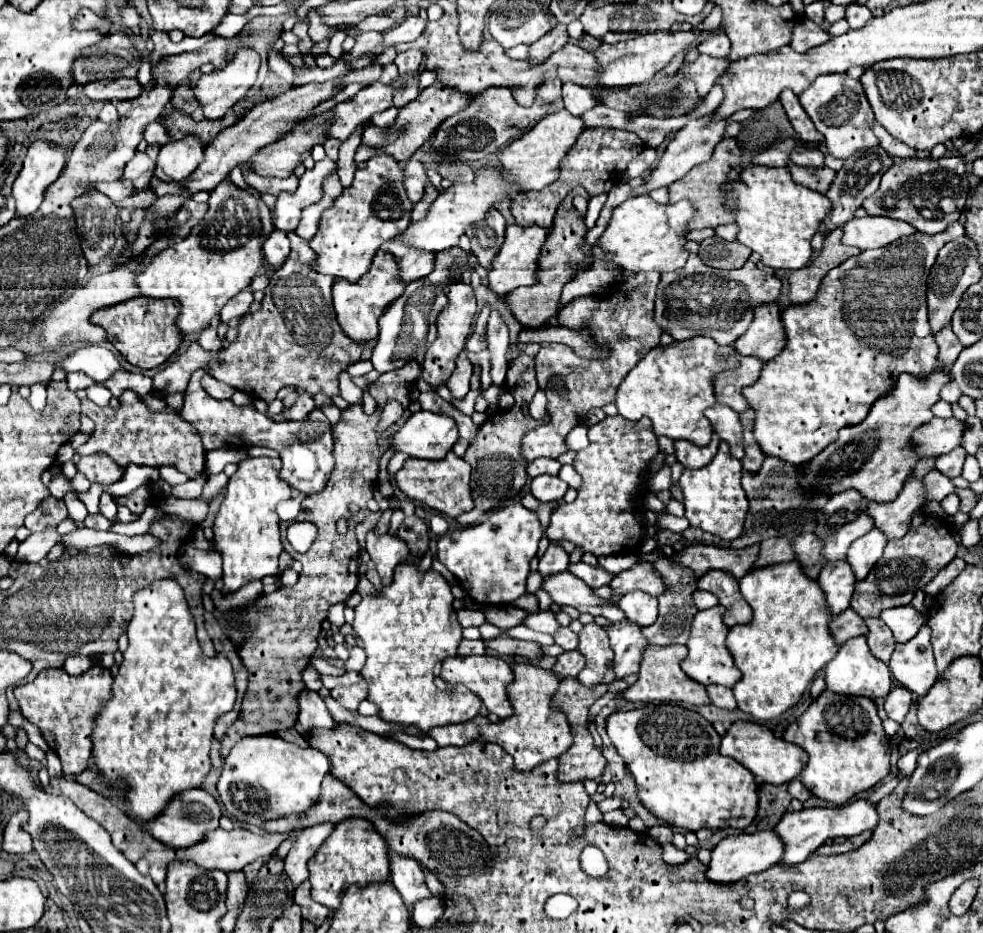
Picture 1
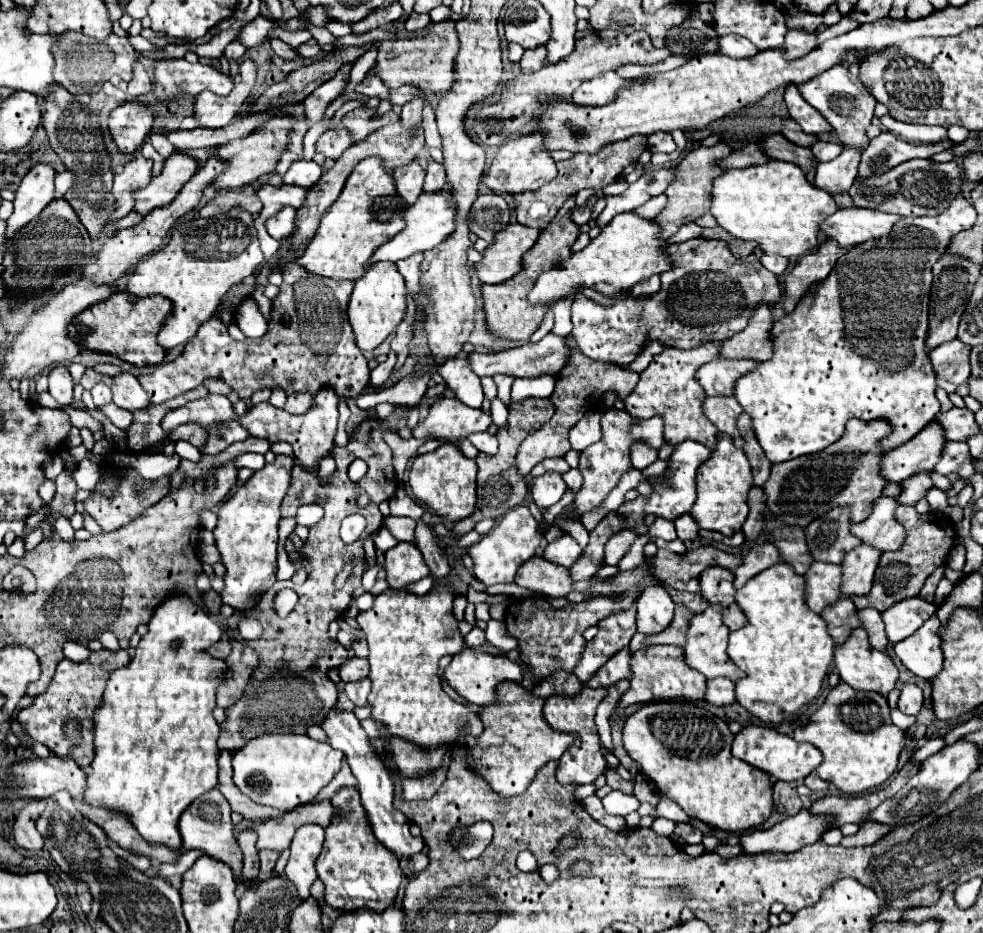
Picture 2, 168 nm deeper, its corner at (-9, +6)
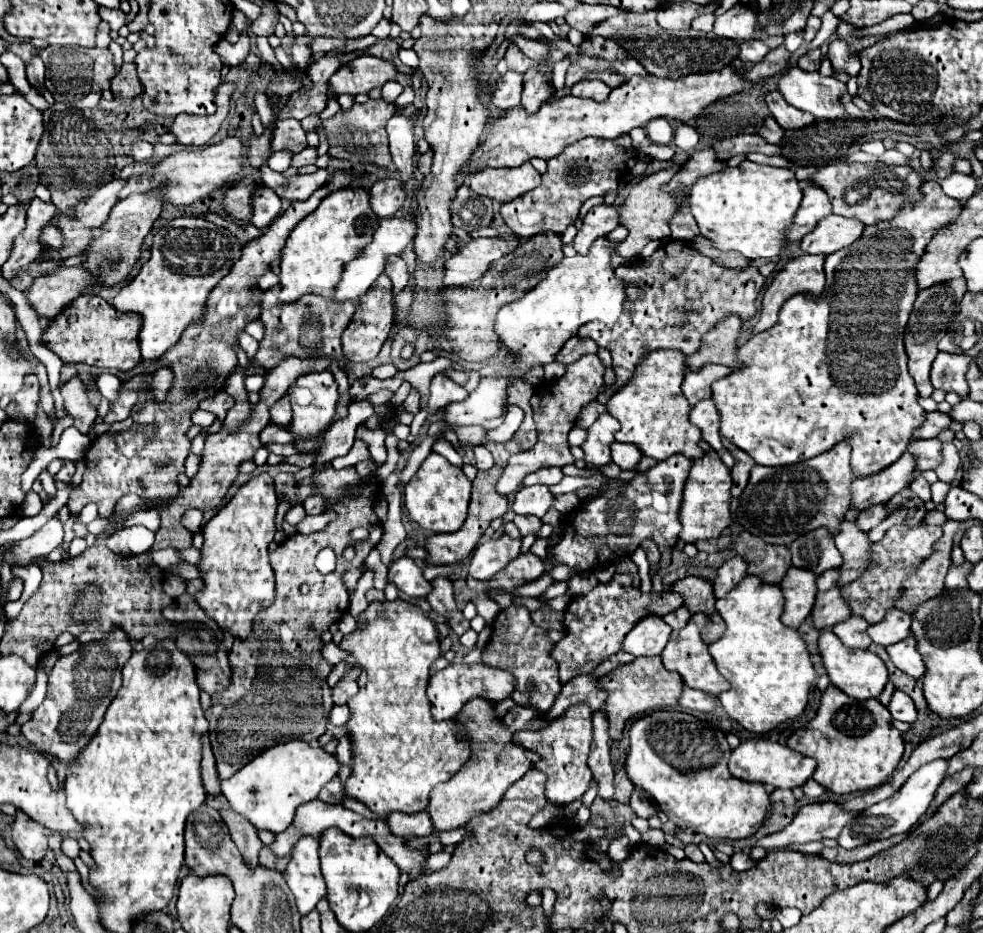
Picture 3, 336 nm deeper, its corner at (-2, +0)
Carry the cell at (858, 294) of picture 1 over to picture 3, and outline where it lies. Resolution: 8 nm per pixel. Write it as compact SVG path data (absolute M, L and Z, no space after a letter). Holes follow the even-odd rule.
M927 181L921 191L925 193L923 201L917 205L905 205L903 211L893 217L891 221L881 221L877 225L865 227L861 239L857 239L857 243L839 249L837 253L827 255L825 261L825 275L827 275L827 285L823 295L813 297L813 299L805 299L803 293L793 295L789 301L785 301L785 305L781 307L779 313L779 321L777 325L773 325L769 331L757 333L753 335L743 347L739 347L739 357L747 367L741 367L737 371L731 373L731 377L725 377L721 381L713 383L713 401L717 405L717 409L721 411L721 435L727 437L727 441L735 443L737 447L741 447L745 453L749 453L757 465L769 465L769 467L779 467L779 465L791 465L791 463L799 463L805 459L815 457L815 453L825 453L829 451L837 441L843 441L847 435L851 435L851 447L853 447L853 473L857 477L867 477L873 473L879 473L881 469L885 469L887 465L891 465L893 461L897 461L905 451L907 445L913 439L913 431L917 427L921 427L925 423L925 409L917 403L919 401L919 391L915 387L913 377L909 375L907 369L907 353L905 353L905 343L903 343L903 335L905 335L905 325L909 321L909 315L913 311L913 303L917 299L917 277L915 277L915 267L921 261L925 247L929 245L929 241L933 239L933 235L941 229L945 229L949 223L953 223L953 219L959 217L961 213L961 203L949 195L943 193L941 185L937 181Z

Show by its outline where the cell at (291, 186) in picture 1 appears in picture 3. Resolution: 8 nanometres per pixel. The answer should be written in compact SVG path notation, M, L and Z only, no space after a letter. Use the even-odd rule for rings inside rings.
M261 167L261 181L273 189L281 199L289 201L305 201L311 197L315 189L325 185L329 179L327 169L319 169L317 173L311 175L293 175L293 177L283 177L281 173L273 173L269 167Z

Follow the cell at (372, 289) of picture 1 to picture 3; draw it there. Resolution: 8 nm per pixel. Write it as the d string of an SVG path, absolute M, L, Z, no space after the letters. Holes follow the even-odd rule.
M371 287L365 295L359 297L359 305L355 315L351 317L349 325L345 327L343 335L341 335L341 343L343 343L343 353L349 361L371 361L377 357L381 345L385 343L385 339L389 337L391 329L393 329L393 291L391 287Z

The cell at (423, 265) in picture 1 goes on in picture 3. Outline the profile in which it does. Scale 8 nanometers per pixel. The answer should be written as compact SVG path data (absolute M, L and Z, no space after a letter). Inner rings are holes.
M397 255L397 257L389 257L389 265L385 267L385 275L393 281L393 293L399 293L407 287L409 283L409 271L407 271L407 263Z

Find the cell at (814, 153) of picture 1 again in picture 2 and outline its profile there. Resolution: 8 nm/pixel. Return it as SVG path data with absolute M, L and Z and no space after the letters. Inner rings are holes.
M794 119L784 121L782 135L784 135L788 141L792 141L792 143L796 143L796 145L800 145L800 147L812 147L814 141L816 141L816 137L804 133L804 131L798 127L798 123L796 123Z

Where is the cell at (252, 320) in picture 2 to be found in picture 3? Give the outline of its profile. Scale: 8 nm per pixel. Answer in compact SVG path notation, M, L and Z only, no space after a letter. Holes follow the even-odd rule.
M239 331L239 345L247 351L247 357L253 357L253 353L257 351L257 341L245 331Z

